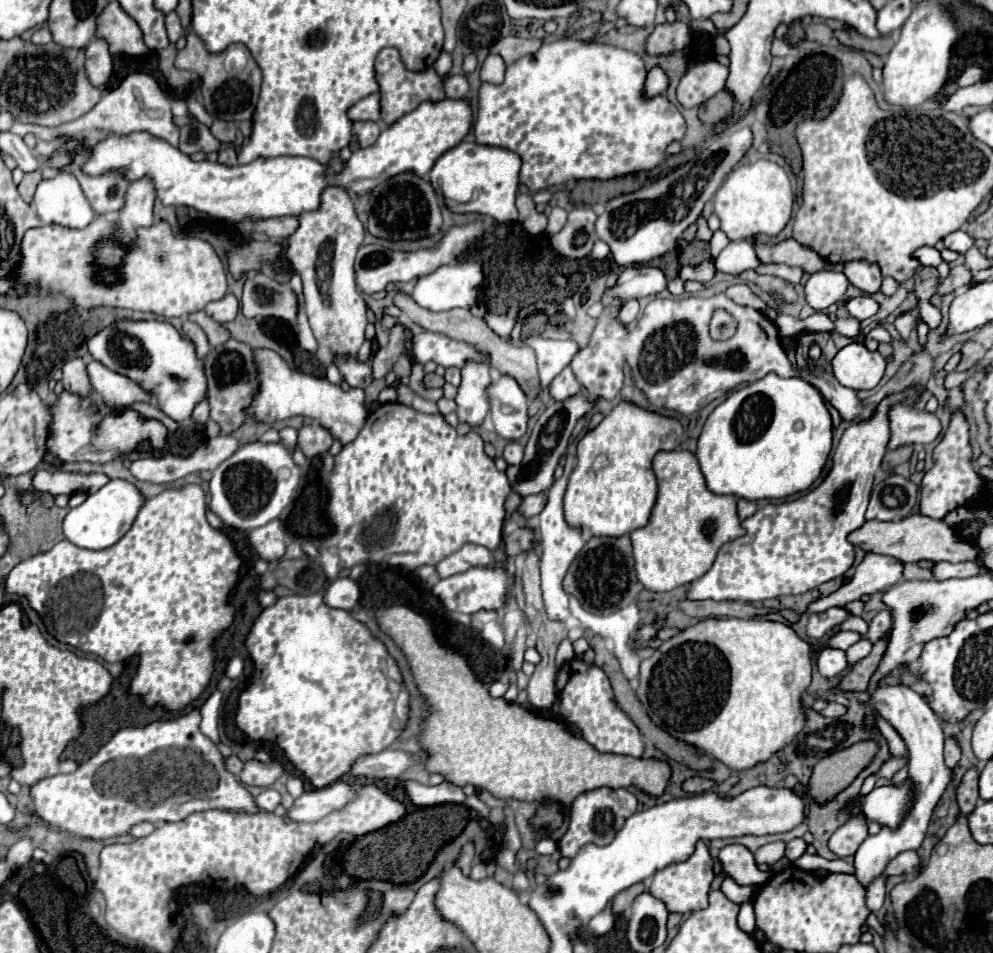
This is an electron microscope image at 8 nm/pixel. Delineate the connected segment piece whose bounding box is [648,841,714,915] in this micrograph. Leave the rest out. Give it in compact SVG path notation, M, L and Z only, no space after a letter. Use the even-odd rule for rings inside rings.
M704 841L696 843L696 851L692 853L692 857L684 863L674 863L668 865L666 869L658 871L648 887L648 893L654 895L656 899L660 899L670 913L690 913L690 911L700 911L704 907L708 907L708 893L710 893L710 885L714 879L714 871L712 871L712 857L708 853L708 847Z

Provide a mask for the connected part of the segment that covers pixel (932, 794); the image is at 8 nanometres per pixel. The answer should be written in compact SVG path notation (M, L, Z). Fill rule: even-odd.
M882 685L882 687L876 687L876 691L866 693L862 703L868 709L876 711L876 715L884 717L906 741L908 751L910 751L910 777L908 777L908 781L912 783L912 793L914 793L912 807L908 811L908 815L904 815L904 819L898 823L898 827L896 829L882 827L880 833L868 835L864 839L864 843L860 845L858 853L854 855L856 879L862 885L868 885L874 877L878 877L886 869L890 859L894 859L898 853L920 847L920 843L926 835L932 811L934 811L938 799L942 797L946 785L952 779L952 769L948 769L944 765L944 757L942 757L944 733L942 733L940 719L930 709L930 705L924 701L924 697L920 697L918 693L914 693L906 685Z

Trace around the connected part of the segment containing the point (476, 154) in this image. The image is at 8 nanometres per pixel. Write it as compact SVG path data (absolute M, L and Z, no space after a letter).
M462 141L454 149L446 151L430 171L432 185L454 203L468 203L468 209L452 209L458 213L480 213L490 215L498 223L514 223L518 219L518 209L514 205L518 193L518 171L520 159L516 153L500 147L488 147L480 143Z

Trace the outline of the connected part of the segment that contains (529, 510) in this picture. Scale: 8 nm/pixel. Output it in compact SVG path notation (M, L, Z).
M546 493L544 495L528 495L528 497L522 499L522 505L518 507L518 511L524 517L532 519L532 517L536 517L544 509L544 503L546 503Z

